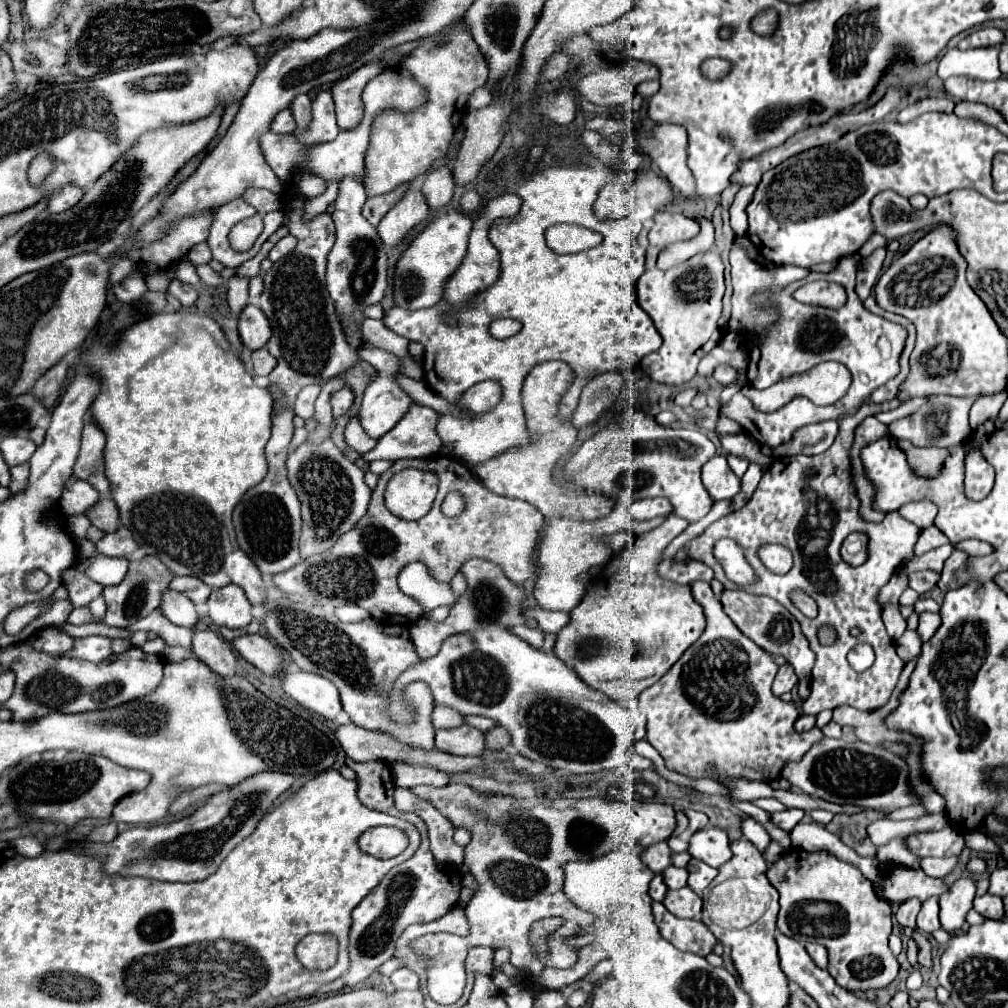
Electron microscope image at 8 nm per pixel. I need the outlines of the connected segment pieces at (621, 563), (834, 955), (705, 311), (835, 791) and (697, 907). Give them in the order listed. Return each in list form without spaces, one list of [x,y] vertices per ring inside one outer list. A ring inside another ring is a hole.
[[[664,497],[641,499],[630,506],[638,521],[658,516],[667,519],[660,527],[640,535],[632,547],[600,569],[602,579],[588,585],[584,599],[570,613],[570,623],[558,633],[554,647],[558,659],[572,667],[584,683],[618,703],[638,699],[644,689],[668,673],[706,627],[704,611],[694,601],[690,585],[668,581],[658,573],[664,549],[688,527],[686,519],[676,517],[672,511]]]
[[[790,849],[780,857],[780,861],[770,867],[768,871],[770,883],[780,893],[780,913],[778,913],[778,929],[794,937],[800,943],[812,941],[820,943],[828,949],[828,971],[836,979],[836,983],[848,991],[868,991],[868,989],[882,989],[894,981],[898,975],[898,961],[888,947],[888,937],[892,933],[892,907],[876,897],[870,891],[870,881],[850,863],[840,861],[832,853],[810,853]]]
[[[658,211],[654,215],[656,225],[650,229],[650,245],[646,253],[646,273],[638,279],[638,301],[640,307],[650,315],[664,343],[656,355],[642,359],[640,367],[646,375],[660,383],[682,385],[696,375],[696,367],[704,355],[708,355],[720,343],[718,319],[722,315],[722,297],[724,297],[724,265],[718,257],[708,259],[708,255],[696,255],[692,261],[676,265],[668,271],[656,267],[658,253],[676,241],[692,239],[698,235],[700,227],[694,219],[672,213]]]
[[[828,739],[814,743],[800,761],[790,761],[780,773],[792,787],[808,793],[814,799],[824,799],[838,805],[858,805],[890,815],[898,807],[918,803],[910,793],[908,765],[892,751],[874,747],[864,741]]]
[[[682,887],[680,891],[668,891],[664,905],[672,915],[680,919],[698,919],[702,911],[702,899],[690,887]]]

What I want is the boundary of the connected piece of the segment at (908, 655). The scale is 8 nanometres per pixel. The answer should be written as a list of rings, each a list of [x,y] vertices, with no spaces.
[[[906,631],[900,639],[898,639],[898,655],[904,663],[908,661],[914,661],[918,655],[920,655],[920,647],[922,647],[922,641],[918,637],[916,631]]]

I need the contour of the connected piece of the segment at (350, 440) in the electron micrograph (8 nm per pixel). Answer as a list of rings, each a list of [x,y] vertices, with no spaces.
[[[352,417],[346,427],[346,443],[358,453],[368,453],[376,445],[376,441],[364,433],[364,429],[356,417]]]

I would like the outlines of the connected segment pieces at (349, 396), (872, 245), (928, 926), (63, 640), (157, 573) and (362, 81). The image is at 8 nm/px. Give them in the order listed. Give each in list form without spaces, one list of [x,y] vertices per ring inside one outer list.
[[[344,387],[342,391],[338,391],[336,397],[332,397],[332,409],[334,409],[334,417],[342,417],[344,413],[350,411],[354,403],[354,391],[350,387]]]
[[[874,235],[874,237],[870,237],[870,241],[866,241],[866,245],[864,245],[858,253],[860,253],[860,257],[868,257],[874,249],[878,249],[878,247],[886,247],[886,245],[888,245],[888,239],[886,239],[886,237]]]
[[[926,899],[918,913],[918,929],[922,933],[932,933],[940,929],[938,923],[938,899]]]
[[[48,627],[38,635],[36,645],[44,653],[60,655],[60,653],[68,653],[74,647],[74,639],[70,635],[66,635],[64,631],[60,631],[58,627]]]
[[[146,555],[140,561],[130,561],[124,581],[118,585],[104,587],[102,595],[106,599],[108,609],[106,609],[106,615],[102,617],[102,623],[112,625],[112,627],[130,627],[138,619],[146,617],[160,605],[162,593],[166,591],[166,587],[170,585],[172,579],[174,579],[172,571],[154,555]]]
[[[372,63],[372,65],[364,65],[358,71],[354,71],[352,75],[348,75],[342,81],[336,81],[332,85],[332,95],[334,95],[334,103],[336,103],[336,117],[338,117],[338,127],[342,131],[354,129],[364,115],[364,103],[360,99],[360,93],[364,89],[364,85],[376,77],[378,73],[382,73],[384,69],[388,69],[386,63]]]

